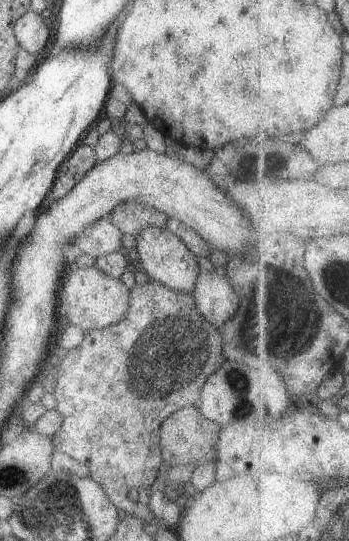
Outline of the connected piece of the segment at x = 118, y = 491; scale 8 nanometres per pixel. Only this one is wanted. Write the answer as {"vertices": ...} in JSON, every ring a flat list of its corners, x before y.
{"vertices":[[149,279,141,285,136,284,129,291,126,316,118,324,88,330,82,342,68,350,60,358,60,364,52,369,53,372,58,370,53,395,55,411,62,419,58,432,50,437,53,448,83,464,88,469,89,477,100,484,108,500,118,510,144,523,158,524,147,506,128,499,128,490,138,492,140,488,150,488,163,464,159,444,162,421,178,409,196,405,200,387,224,361,219,328,199,314,193,295,174,292]]}

